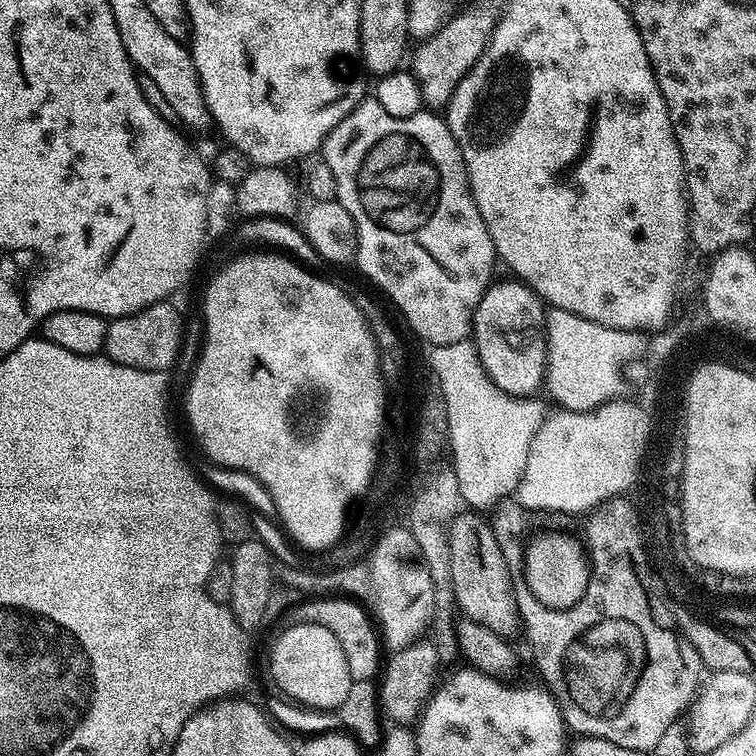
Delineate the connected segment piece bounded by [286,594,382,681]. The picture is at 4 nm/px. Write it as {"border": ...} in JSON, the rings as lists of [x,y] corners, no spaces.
{"border":[[[329,594],[323,598],[307,598],[293,605],[286,612],[286,620],[288,624],[326,626],[326,630],[330,630],[330,634],[334,634],[334,638],[338,638],[338,643],[342,645],[342,650],[346,653],[346,666],[350,666],[353,680],[375,681],[382,668],[382,640],[369,609],[367,612],[364,608],[367,607],[363,603],[351,598]]]}

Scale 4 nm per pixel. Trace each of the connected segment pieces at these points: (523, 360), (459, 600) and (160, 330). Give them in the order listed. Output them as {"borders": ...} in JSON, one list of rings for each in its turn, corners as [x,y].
{"borders":[[[[516,278],[507,279],[488,285],[472,319],[472,336],[489,379],[508,396],[531,397],[541,391],[546,380],[546,304],[527,284]]],[[[462,510],[454,518],[448,531],[450,538],[450,574],[452,589],[456,595],[456,608],[467,619],[494,630],[500,636],[511,637],[511,632],[521,623],[516,608],[514,586],[502,550],[498,550],[498,538],[494,538],[491,523],[483,515],[472,510]]],[[[171,303],[155,304],[146,310],[136,312],[133,316],[115,317],[108,325],[104,352],[109,360],[122,366],[134,366],[151,372],[163,372],[171,369],[171,364],[180,356],[180,316],[171,308]]]]}

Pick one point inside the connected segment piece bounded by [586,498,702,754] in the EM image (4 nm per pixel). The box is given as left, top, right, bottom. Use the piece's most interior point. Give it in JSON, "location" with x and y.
{"location":[672,679]}

